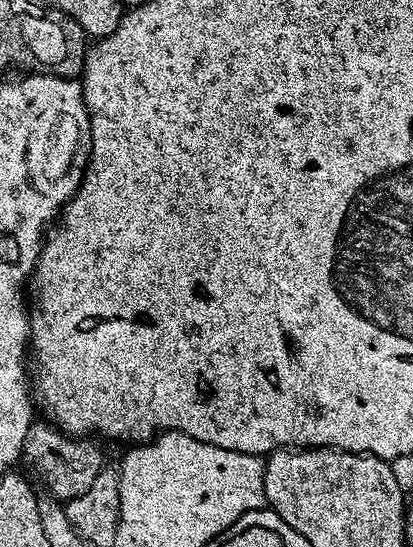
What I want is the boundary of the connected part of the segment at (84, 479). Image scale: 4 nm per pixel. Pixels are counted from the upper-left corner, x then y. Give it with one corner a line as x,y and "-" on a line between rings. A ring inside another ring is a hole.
47,420
33,421
30,432
26,432
23,461
32,465
36,473
35,481
49,490
56,500
67,500
82,496
90,484
94,484
94,476
106,465
104,454
100,451
101,443
88,436
73,436
65,434
59,426
52,425

